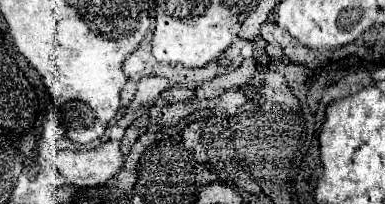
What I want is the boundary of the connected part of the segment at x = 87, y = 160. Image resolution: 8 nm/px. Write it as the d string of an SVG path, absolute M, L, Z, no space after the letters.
M105 141L89 151L59 151L57 167L67 185L97 187L111 179L123 165L117 141Z

